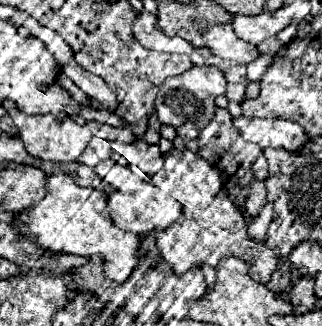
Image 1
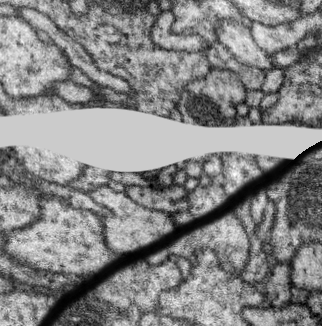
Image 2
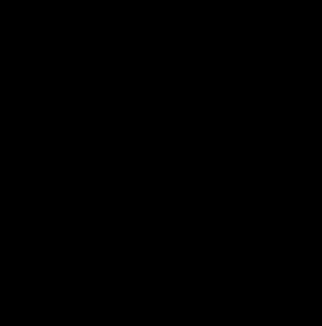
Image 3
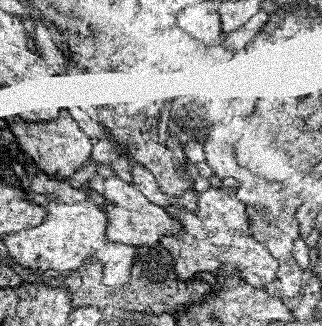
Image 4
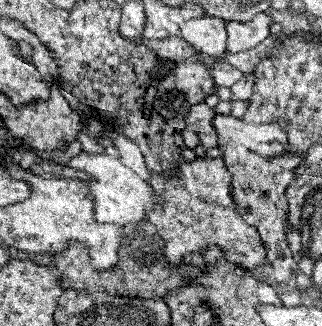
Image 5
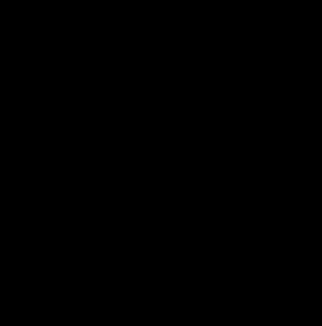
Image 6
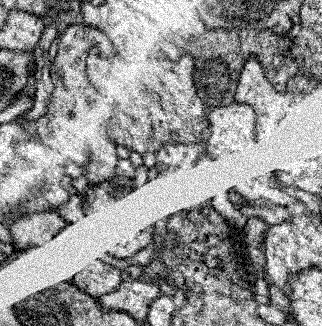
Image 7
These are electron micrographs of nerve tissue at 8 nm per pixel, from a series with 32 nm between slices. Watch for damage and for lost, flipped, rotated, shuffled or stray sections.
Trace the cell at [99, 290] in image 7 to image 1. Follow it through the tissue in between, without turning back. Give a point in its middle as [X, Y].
[223, 41]

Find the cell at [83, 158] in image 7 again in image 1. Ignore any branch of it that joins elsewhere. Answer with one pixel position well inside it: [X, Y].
[269, 133]

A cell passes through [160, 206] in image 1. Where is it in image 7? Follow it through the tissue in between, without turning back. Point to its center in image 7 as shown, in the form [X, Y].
[232, 141]

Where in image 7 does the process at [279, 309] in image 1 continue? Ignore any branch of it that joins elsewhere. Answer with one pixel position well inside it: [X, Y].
[137, 17]

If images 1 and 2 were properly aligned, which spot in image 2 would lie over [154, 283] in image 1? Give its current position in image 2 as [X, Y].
[130, 278]

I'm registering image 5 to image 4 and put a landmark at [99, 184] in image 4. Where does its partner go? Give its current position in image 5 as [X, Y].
[89, 161]

